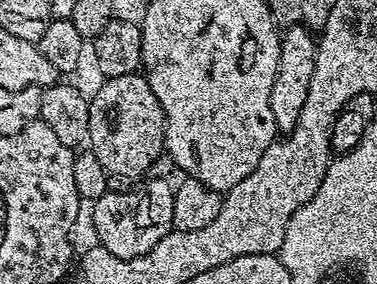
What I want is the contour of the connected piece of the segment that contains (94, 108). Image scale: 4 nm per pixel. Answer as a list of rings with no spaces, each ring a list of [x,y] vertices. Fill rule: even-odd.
[[[144,74],[105,79],[102,84],[89,99],[88,150],[99,157],[99,165],[103,165],[111,177],[118,175],[121,179],[133,179],[129,181],[140,180],[151,169],[152,161],[165,151],[165,114]]]

